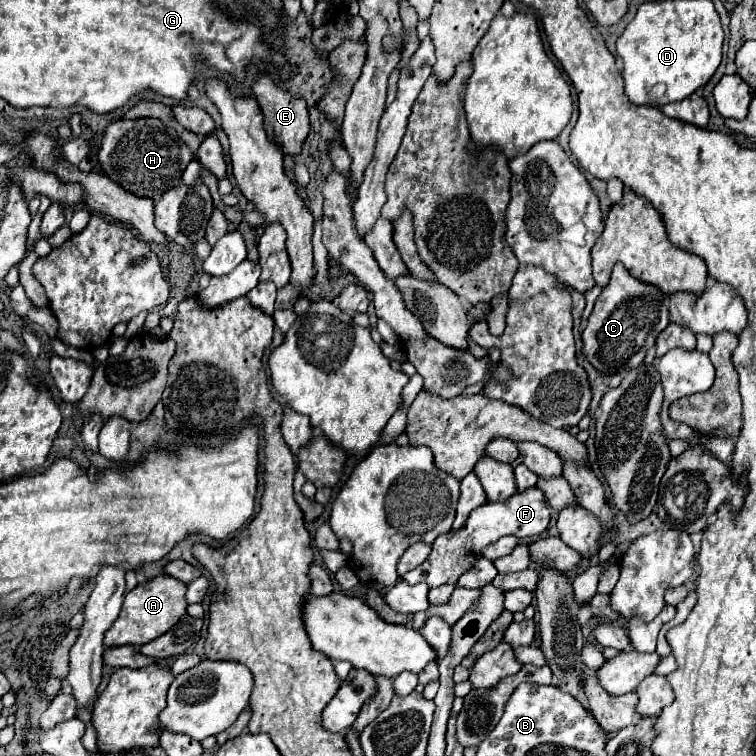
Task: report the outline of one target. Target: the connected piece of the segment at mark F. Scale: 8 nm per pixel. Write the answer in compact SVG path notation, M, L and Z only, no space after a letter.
M538 487L526 489L522 493L514 493L512 497L508 497L506 501L500 501L500 503L488 501L486 505L480 505L478 509L474 509L470 513L468 521L464 523L464 527L460 531L454 531L454 533L450 531L446 535L440 535L432 543L430 557L422 565L418 565L410 573L406 573L402 579L406 579L410 585L424 581L424 583L428 583L428 587L456 583L458 577L472 567L472 561L476 561L482 555L482 549L486 545L494 543L496 539L500 539L504 535L516 535L520 539L536 537L548 527L548 521L550 521L550 509L546 505L544 493Z

